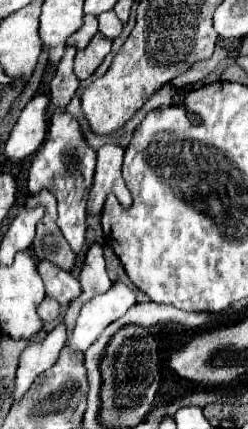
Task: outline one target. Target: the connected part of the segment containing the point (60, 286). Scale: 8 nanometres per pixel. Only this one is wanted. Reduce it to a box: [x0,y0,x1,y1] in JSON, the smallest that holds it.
[39,260,81,306]

